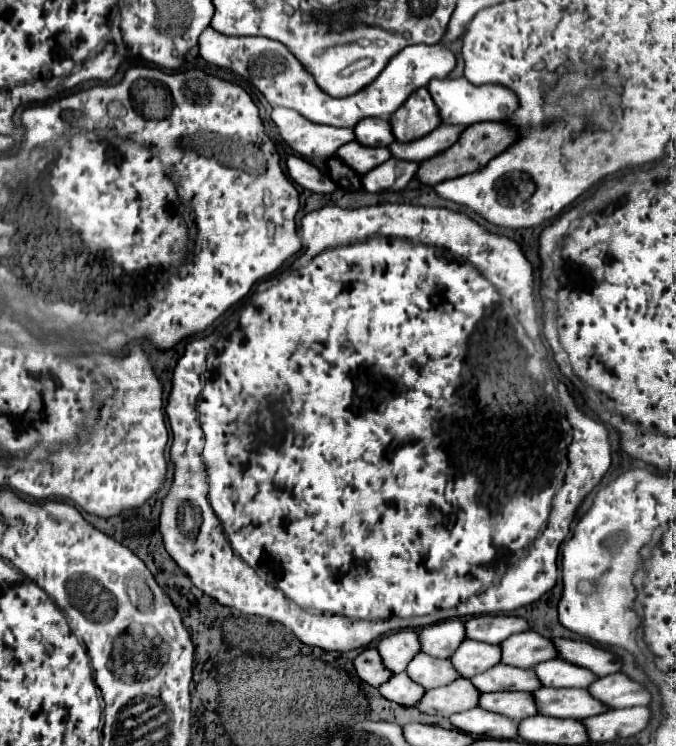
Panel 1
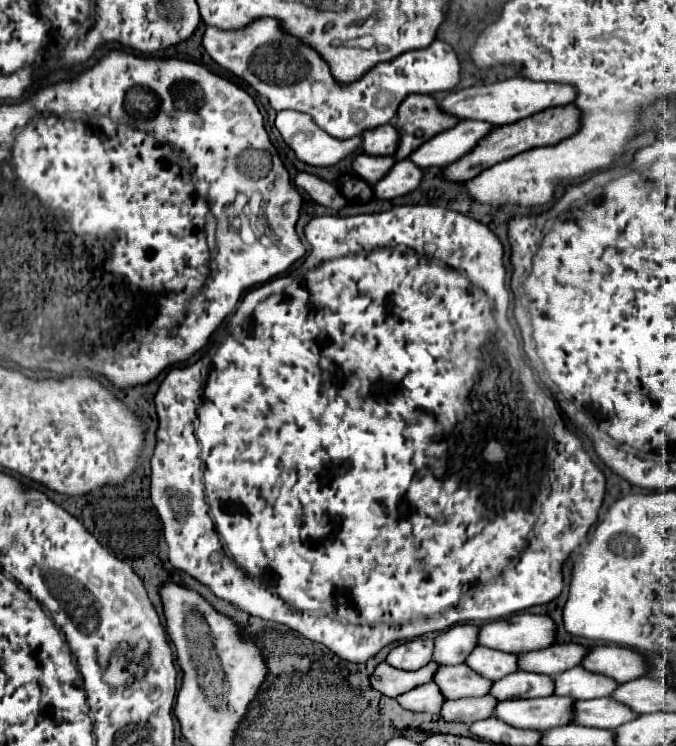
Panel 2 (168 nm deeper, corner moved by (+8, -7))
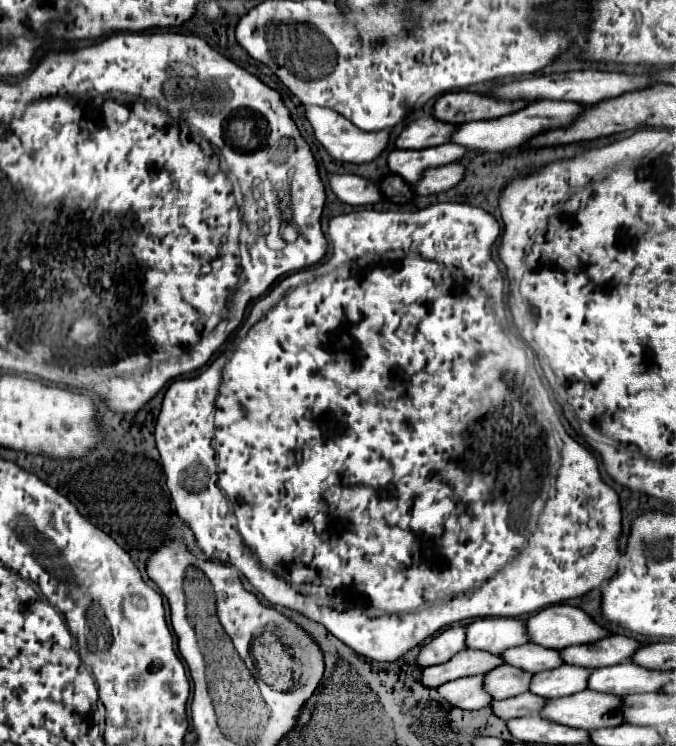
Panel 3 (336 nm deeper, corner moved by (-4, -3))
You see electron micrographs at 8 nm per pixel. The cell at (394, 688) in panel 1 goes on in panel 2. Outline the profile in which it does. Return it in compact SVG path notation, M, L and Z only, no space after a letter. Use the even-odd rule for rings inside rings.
M426 683L422 687L416 687L396 699L404 709L424 711L424 713L440 713L440 709L446 701L446 697L442 697L442 691L434 683Z

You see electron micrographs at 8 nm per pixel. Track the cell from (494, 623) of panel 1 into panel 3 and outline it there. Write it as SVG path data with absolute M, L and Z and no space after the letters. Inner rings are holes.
M570 605L546 607L530 615L524 625L530 643L556 651L570 645L598 641L608 635L608 631L594 623L582 609Z

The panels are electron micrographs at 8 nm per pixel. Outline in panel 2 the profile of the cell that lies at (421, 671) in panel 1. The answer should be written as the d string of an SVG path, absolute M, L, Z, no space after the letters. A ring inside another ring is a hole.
M468 665L440 667L434 675L434 683L440 687L446 699L462 699L462 697L482 697L490 693L490 685L494 681L486 677L478 677Z

